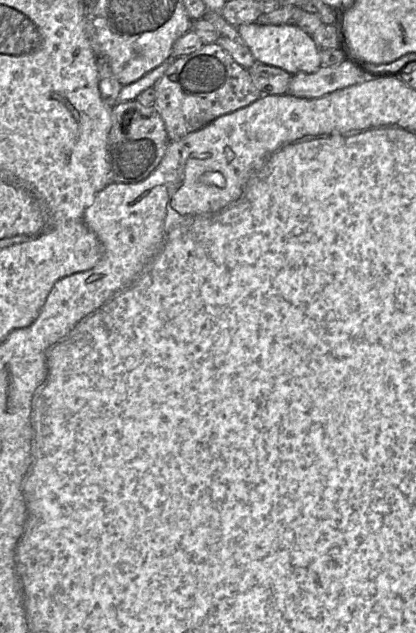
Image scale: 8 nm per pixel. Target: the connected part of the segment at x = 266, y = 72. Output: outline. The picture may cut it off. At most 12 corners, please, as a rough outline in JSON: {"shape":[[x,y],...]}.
{"shape":[[257,60],[247,70],[261,95],[288,92],[289,72]]}

